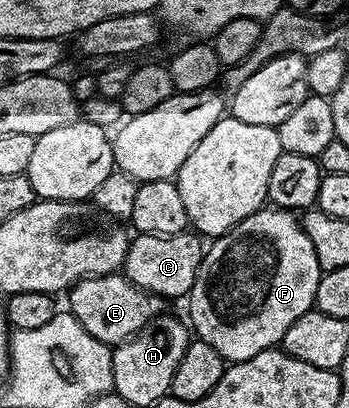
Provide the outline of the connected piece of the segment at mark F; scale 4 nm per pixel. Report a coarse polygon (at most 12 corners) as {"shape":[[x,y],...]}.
{"shape":[[299,215],[209,243],[189,325],[227,363],[275,349],[323,273]]}

